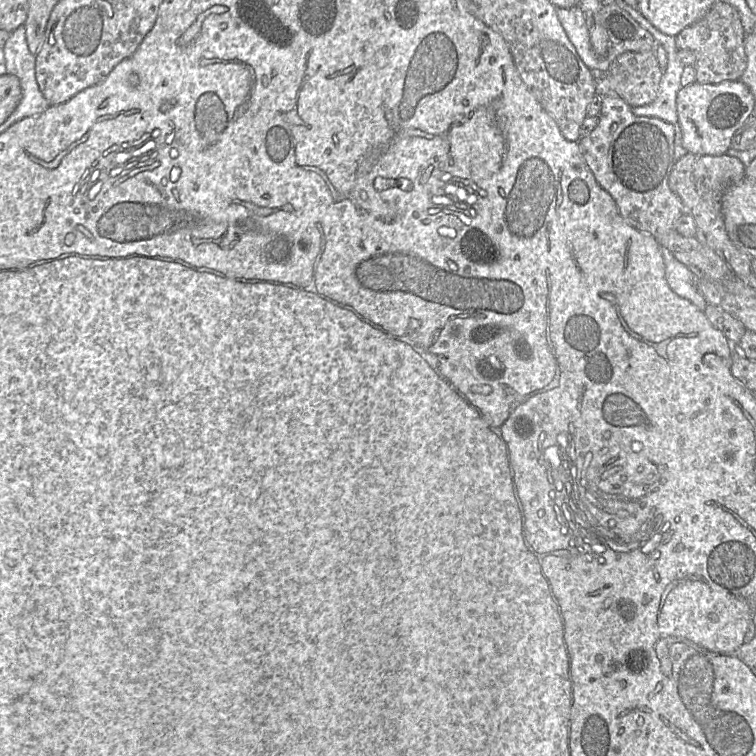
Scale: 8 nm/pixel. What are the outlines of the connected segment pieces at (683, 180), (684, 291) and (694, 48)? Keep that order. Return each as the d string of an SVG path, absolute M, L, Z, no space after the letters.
M687 153L675 162L669 175L669 188L682 203L682 213L693 217L696 223L696 238L712 249L732 269L734 274L746 283L752 273L751 257L738 249L730 240L722 215L721 202L725 191L745 177L743 163L728 155L710 156Z
M661 247L661 254L665 265L666 280L672 291L704 311L708 303L697 288L694 273L679 262L667 248Z
M716 1L698 21L684 28L675 36L678 50L690 50L696 55L693 68L696 82L718 84L739 80L746 68L744 49L745 33L738 11L730 4Z

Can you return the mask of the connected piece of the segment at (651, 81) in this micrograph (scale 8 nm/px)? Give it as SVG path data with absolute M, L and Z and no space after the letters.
M654 50L625 51L614 59L603 75L630 107L639 107L657 98L662 72Z

